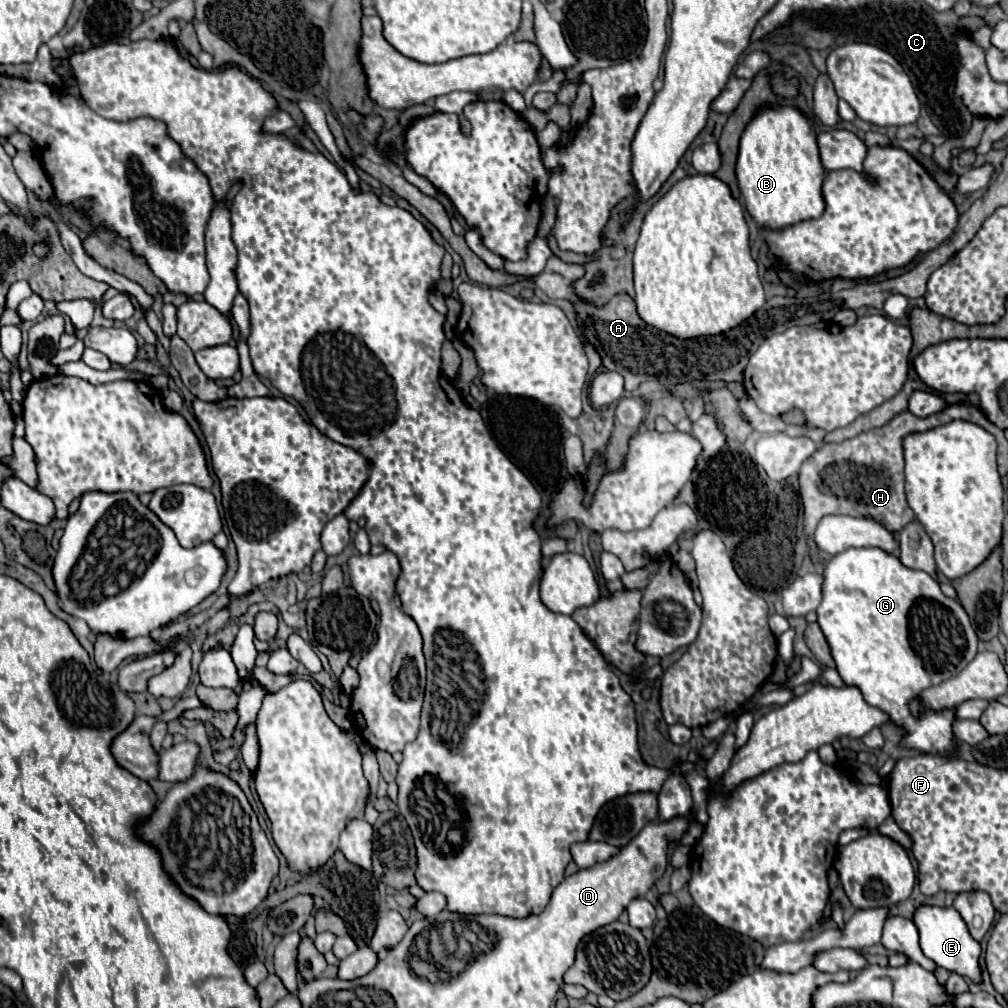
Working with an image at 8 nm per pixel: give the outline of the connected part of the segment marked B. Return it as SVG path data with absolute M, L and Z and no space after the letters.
M766 106L756 112L740 138L736 176L746 210L760 228L770 232L778 232L802 220L820 218L826 208L822 196L826 170L818 156L816 134L794 106Z

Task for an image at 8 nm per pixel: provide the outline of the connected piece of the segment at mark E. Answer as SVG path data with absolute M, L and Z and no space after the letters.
M920 906L914 914L914 924L920 932L920 948L924 956L936 962L936 966L956 972L968 978L974 984L982 984L982 970L980 970L980 944L970 936L968 926L964 924L962 916L954 908L936 908L936 906Z

